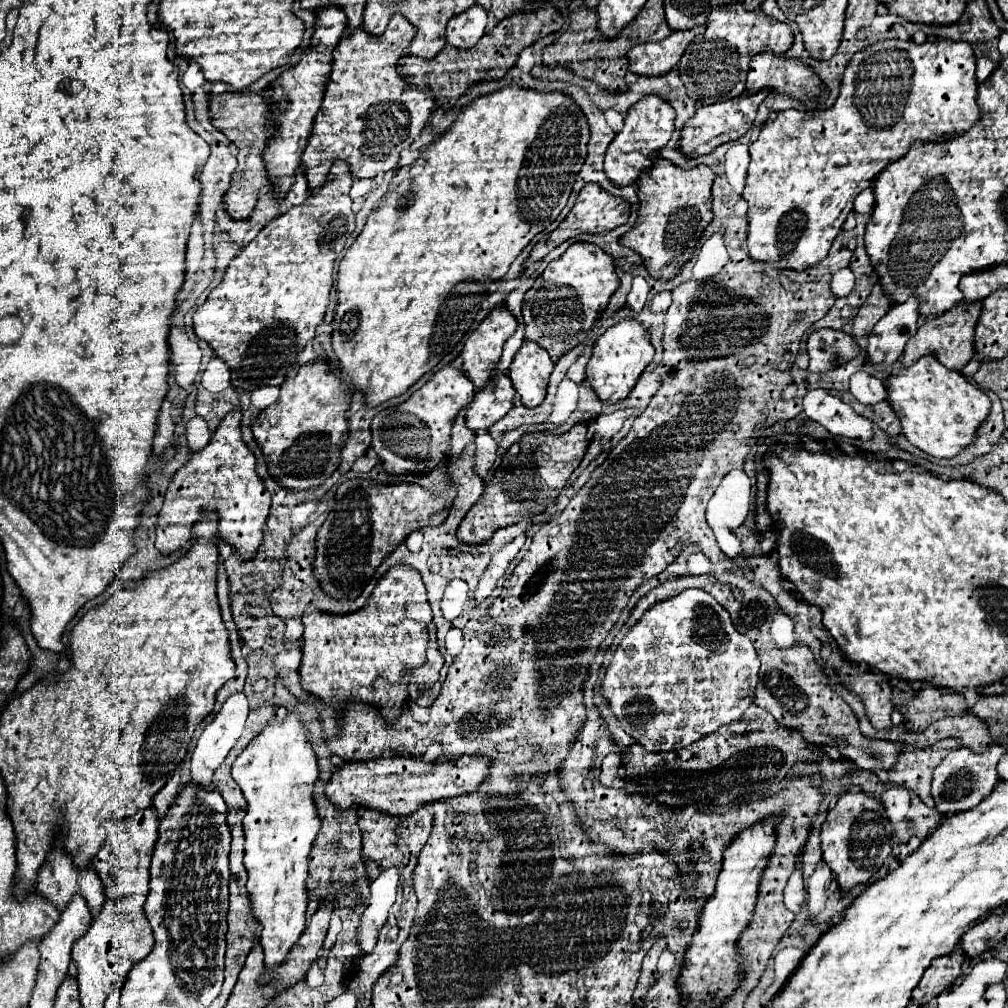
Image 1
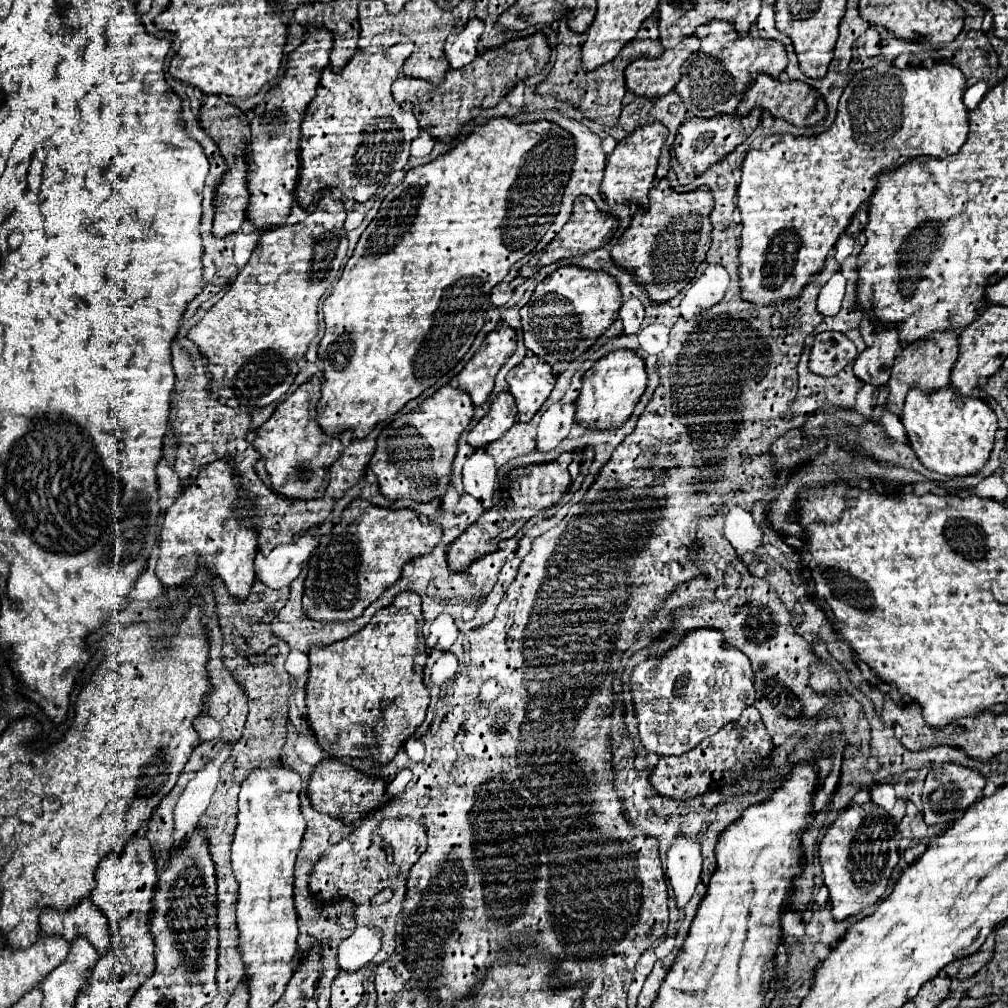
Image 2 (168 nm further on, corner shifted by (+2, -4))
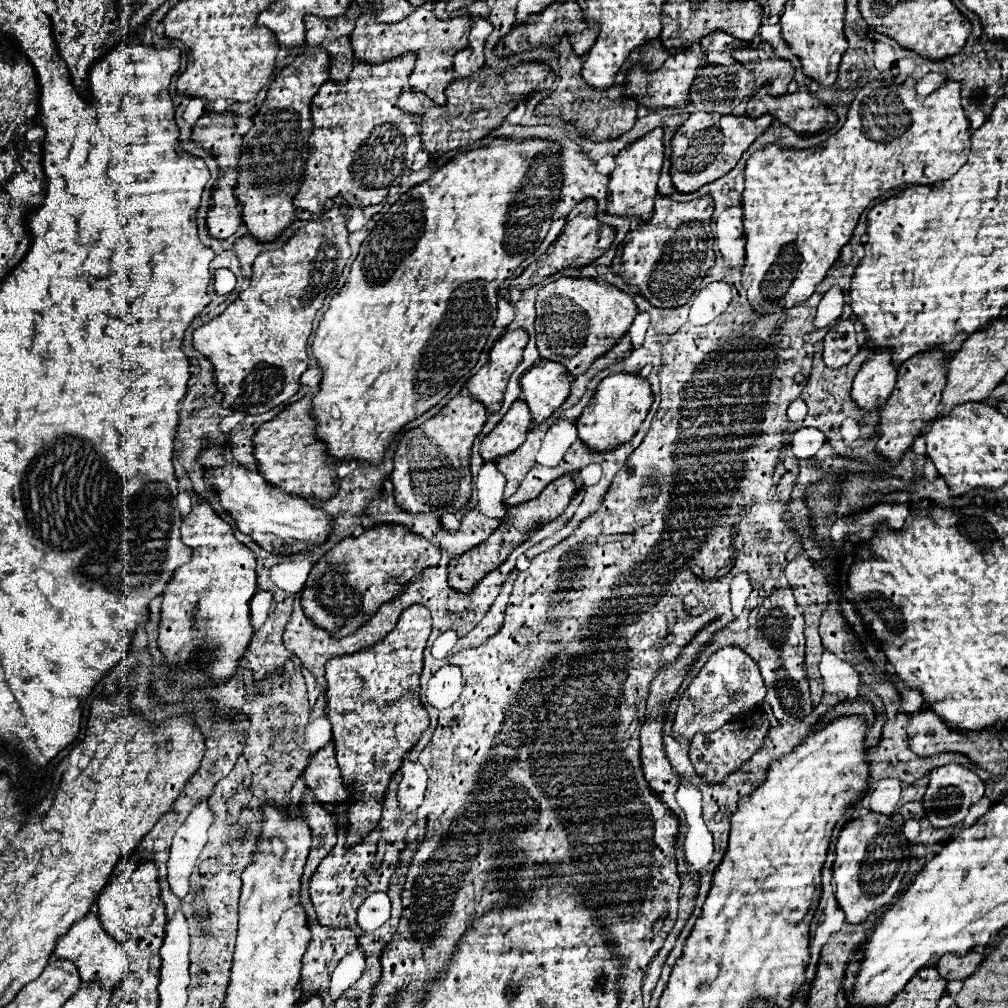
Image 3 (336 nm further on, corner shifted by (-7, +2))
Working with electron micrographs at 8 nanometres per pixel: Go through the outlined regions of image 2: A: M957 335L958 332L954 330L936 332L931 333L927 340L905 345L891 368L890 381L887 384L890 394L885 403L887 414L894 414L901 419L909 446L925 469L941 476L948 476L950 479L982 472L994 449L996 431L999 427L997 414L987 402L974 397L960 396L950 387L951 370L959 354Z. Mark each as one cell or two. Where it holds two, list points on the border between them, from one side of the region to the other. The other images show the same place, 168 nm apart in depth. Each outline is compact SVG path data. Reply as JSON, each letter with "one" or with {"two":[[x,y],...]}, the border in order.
{"A":{"two":[[949,387],[937,389],[929,393],[917,387],[912,387],[905,395],[900,417]]}}

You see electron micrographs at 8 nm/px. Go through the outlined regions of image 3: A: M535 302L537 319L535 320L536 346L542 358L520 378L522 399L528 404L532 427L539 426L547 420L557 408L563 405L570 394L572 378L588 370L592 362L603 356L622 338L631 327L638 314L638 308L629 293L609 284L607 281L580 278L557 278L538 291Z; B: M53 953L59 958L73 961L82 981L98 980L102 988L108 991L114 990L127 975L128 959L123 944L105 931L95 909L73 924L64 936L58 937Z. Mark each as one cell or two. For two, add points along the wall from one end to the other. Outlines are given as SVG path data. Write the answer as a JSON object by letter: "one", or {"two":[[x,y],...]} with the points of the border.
{"A":{"two":[[542,359],[551,359],[559,362],[571,378]]},"B":"one"}

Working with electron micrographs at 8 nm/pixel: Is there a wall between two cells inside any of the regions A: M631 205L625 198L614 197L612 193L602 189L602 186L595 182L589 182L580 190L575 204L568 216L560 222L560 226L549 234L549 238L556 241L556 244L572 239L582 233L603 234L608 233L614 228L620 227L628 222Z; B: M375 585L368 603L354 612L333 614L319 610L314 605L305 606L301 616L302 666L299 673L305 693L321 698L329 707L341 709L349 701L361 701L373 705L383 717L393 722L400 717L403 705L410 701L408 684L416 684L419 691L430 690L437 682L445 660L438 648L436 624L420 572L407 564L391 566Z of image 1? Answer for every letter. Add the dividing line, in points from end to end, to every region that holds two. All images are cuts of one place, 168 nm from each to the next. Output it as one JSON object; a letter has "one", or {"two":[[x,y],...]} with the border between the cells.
{"A":"one","B":"one"}

